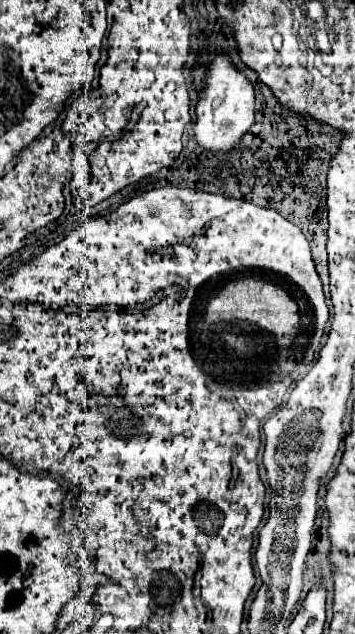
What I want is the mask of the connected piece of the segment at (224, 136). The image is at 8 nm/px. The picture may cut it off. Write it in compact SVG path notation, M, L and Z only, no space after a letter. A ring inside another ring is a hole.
M218 54L208 66L202 98L196 108L196 126L192 126L194 140L210 154L228 154L240 146L242 136L254 124L254 88L244 74L240 74L232 62Z

